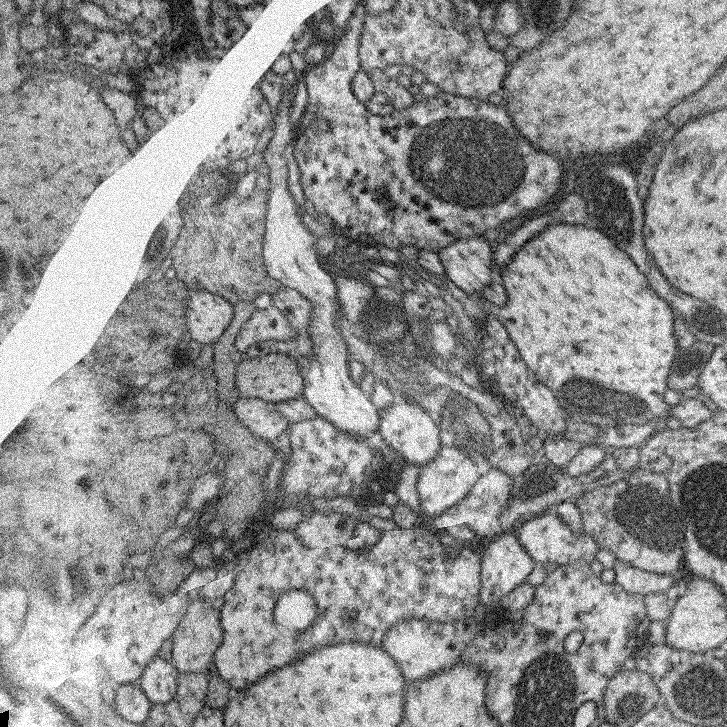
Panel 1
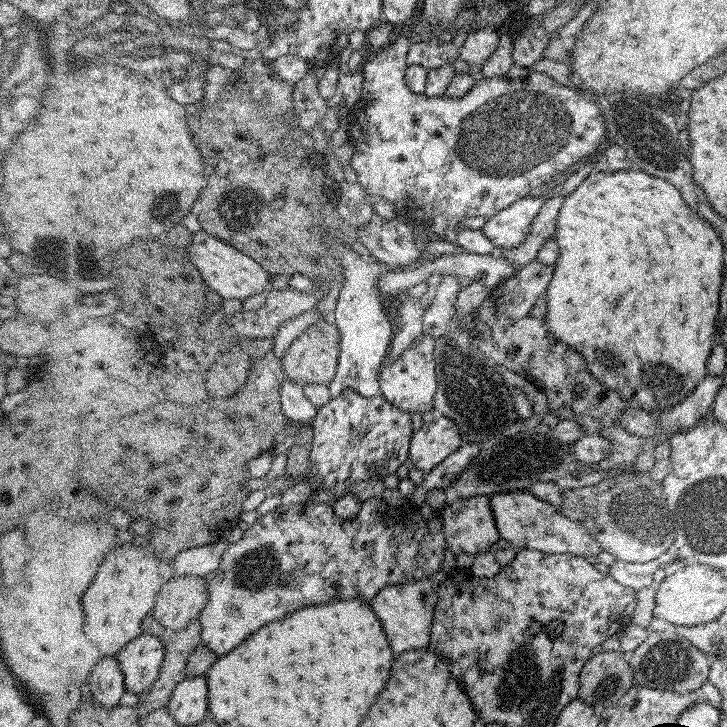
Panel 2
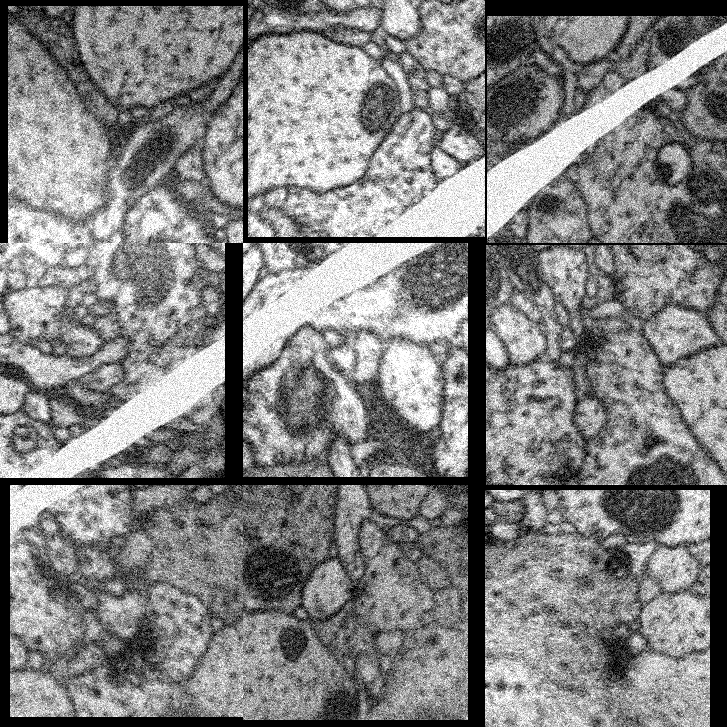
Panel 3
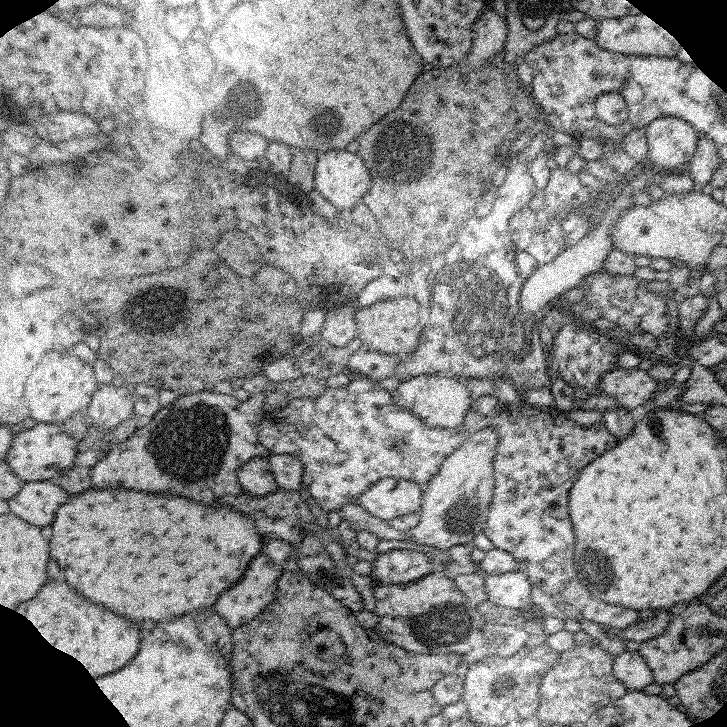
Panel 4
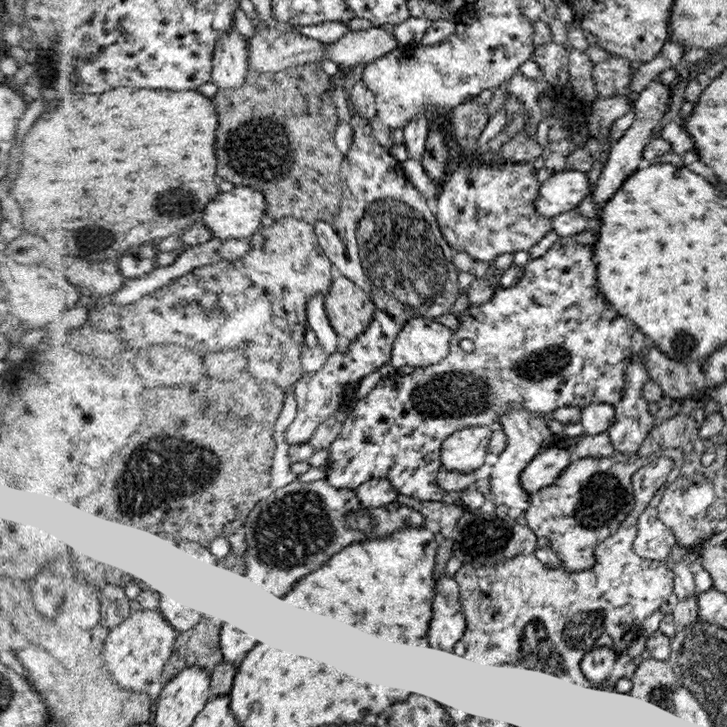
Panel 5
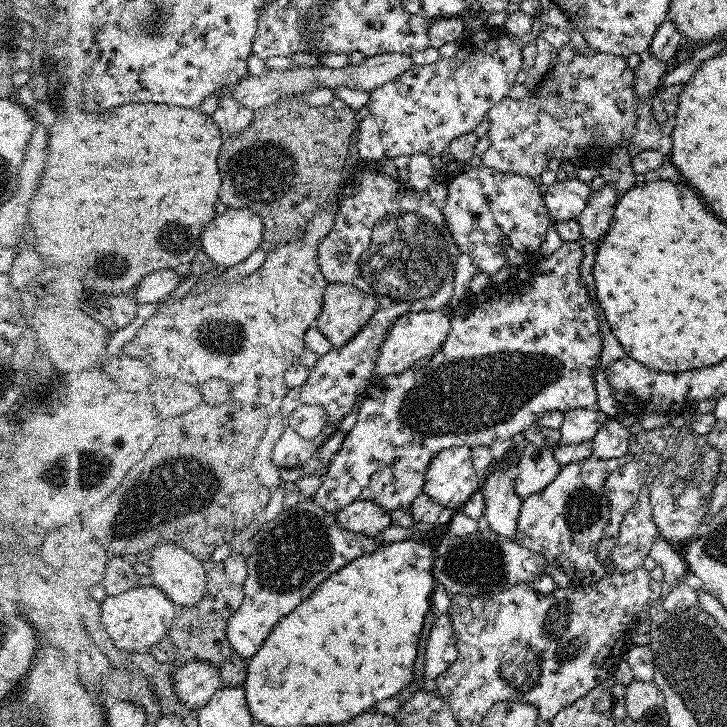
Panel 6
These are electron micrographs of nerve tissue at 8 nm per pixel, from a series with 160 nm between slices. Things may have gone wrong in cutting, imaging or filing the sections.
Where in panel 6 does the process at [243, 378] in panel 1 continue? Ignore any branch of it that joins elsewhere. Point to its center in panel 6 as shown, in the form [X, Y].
[347, 309]

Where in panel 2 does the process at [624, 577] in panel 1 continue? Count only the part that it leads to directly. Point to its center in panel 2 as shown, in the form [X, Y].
[638, 575]

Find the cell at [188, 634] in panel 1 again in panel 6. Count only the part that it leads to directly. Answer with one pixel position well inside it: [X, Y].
[181, 573]

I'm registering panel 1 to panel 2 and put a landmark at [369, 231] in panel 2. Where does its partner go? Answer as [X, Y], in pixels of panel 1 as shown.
[327, 250]

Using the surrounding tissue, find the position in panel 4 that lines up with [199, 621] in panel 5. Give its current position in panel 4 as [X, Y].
[110, 424]

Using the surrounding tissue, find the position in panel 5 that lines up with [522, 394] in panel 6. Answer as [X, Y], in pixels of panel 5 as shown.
[533, 385]

